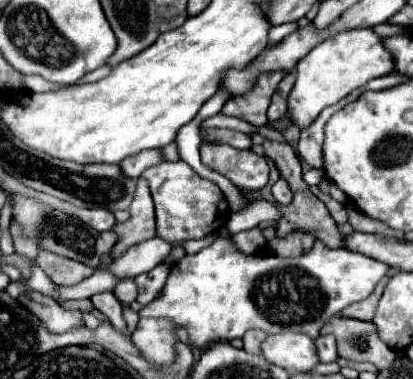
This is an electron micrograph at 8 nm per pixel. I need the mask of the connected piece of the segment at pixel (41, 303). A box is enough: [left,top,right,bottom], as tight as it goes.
[19,290,83,334]

